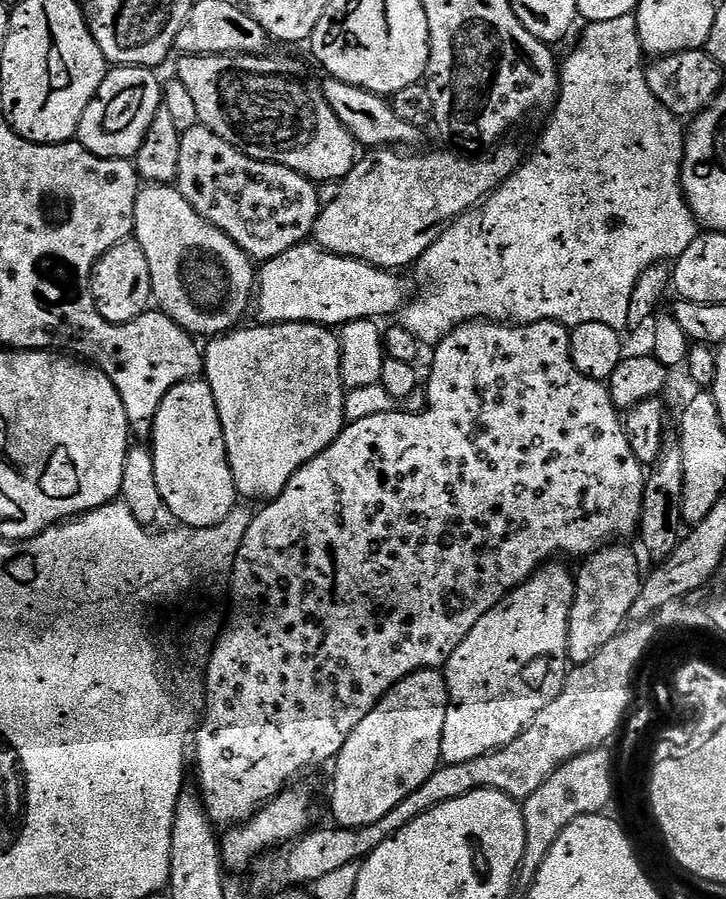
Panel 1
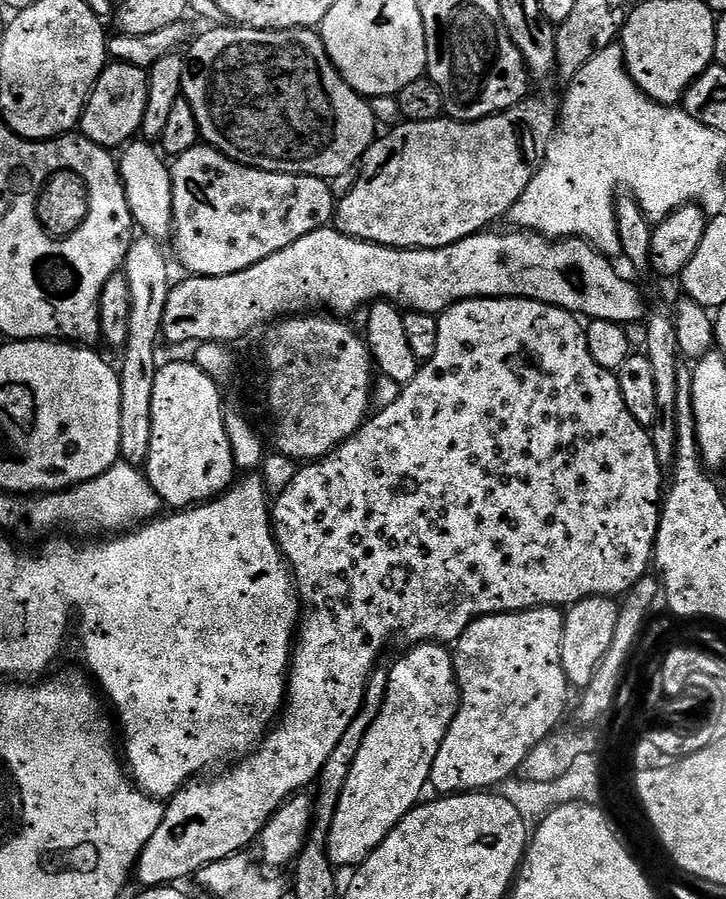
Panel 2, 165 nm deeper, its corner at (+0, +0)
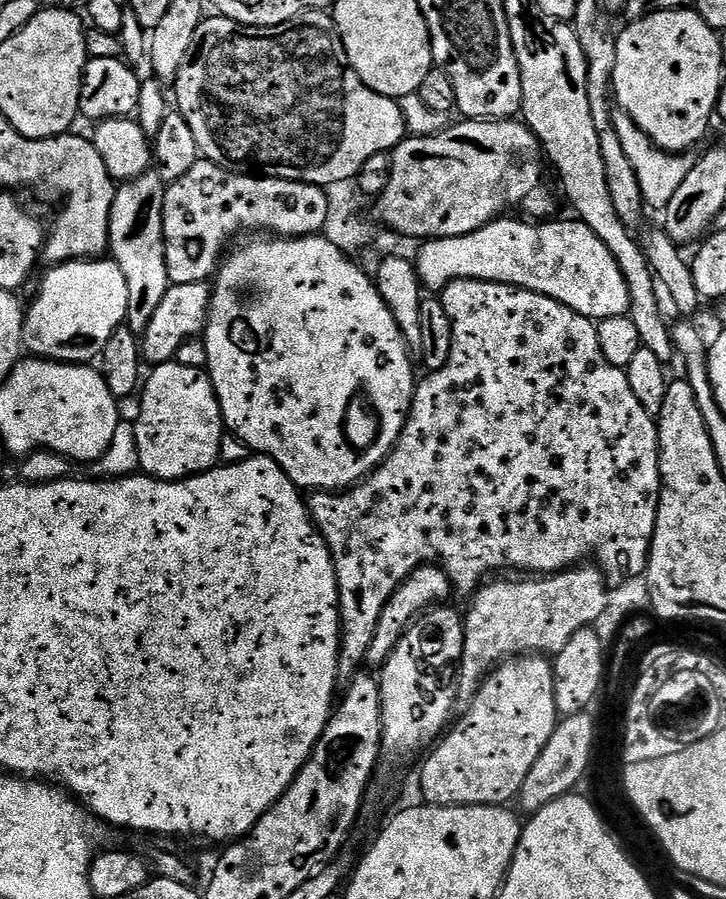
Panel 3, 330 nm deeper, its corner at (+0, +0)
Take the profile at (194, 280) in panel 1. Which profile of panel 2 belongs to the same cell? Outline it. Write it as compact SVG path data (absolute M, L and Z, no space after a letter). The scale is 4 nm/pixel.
M129 143L119 153L120 177L124 183L135 227L143 235L164 242L172 234L172 173L165 157L151 143L136 143Z

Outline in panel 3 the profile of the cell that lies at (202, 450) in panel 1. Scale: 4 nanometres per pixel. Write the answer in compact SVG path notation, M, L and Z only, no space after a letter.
M169 362L167 364L158 364L151 369L152 373L147 373L146 379L142 384L142 391L139 393L140 413L134 417L136 425L136 441L138 442L138 458L140 459L139 471L146 476L153 476L155 480L187 480L190 476L199 476L202 472L208 472L211 468L217 467L221 463L220 460L220 443L226 437L226 429L224 427L224 419L220 413L220 403L216 397L216 391L212 385L212 379L208 376L207 371L191 368L188 364L180 364L181 362Z

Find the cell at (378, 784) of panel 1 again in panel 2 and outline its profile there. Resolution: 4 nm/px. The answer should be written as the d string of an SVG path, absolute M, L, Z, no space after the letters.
M425 642L414 644L409 652L388 672L388 689L384 701L379 701L376 717L358 746L358 754L350 766L350 776L342 790L334 822L328 831L328 861L333 869L355 869L402 822L406 813L421 803L424 787L429 787L428 775L434 758L446 738L449 726L460 704L460 688L456 685L456 668L452 665L453 653L443 644Z

